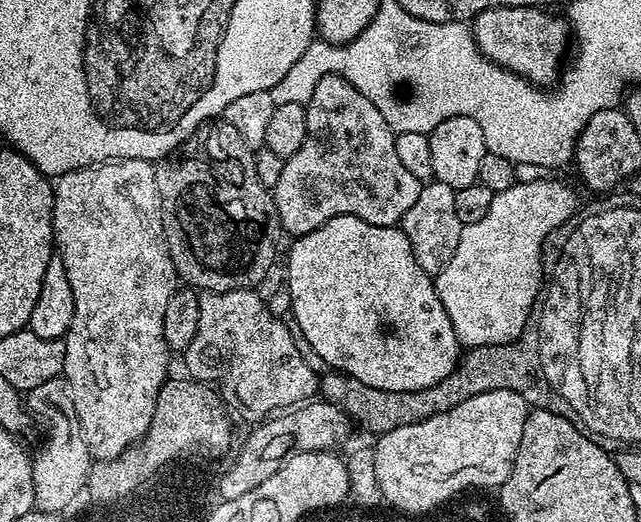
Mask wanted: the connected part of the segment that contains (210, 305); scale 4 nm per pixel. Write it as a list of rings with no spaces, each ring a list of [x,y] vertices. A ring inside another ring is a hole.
[[[245,290],[243,292],[204,292],[200,296],[200,309],[198,310],[198,334],[194,334],[194,342],[190,342],[190,346],[182,353],[182,360],[188,367],[187,375],[193,381],[199,382],[201,385],[209,386],[213,384],[214,387],[220,391],[220,396],[241,416],[244,420],[252,420],[251,422],[263,422],[269,416],[275,416],[285,410],[291,410],[315,397],[318,392],[318,376],[314,370],[310,370],[306,366],[305,359],[301,354],[298,354],[298,349],[295,345],[294,338],[291,337],[290,330],[287,328],[285,321],[279,316],[276,317],[262,301],[256,297],[257,293],[252,290]]]

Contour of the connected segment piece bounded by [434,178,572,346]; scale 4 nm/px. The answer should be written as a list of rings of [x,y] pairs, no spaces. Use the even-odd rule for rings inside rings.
[[[539,178],[517,182],[510,186],[510,190],[495,193],[486,215],[479,222],[470,222],[461,227],[454,258],[450,258],[450,262],[446,262],[444,269],[434,278],[438,298],[442,298],[442,306],[446,306],[446,314],[450,314],[454,334],[460,339],[461,345],[505,344],[518,338],[521,328],[526,326],[528,305],[531,305],[536,290],[541,237],[553,224],[567,217],[570,211],[571,188],[549,184],[545,178]]]

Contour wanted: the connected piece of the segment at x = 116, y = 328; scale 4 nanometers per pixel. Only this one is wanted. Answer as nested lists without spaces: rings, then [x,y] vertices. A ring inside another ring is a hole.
[[[114,160],[107,164],[79,168],[59,176],[52,193],[54,194],[54,222],[52,223],[54,248],[62,266],[66,266],[66,278],[70,278],[70,290],[74,290],[74,322],[70,322],[70,330],[63,338],[66,346],[66,362],[62,379],[68,385],[68,394],[72,398],[71,415],[76,417],[76,422],[80,425],[80,433],[84,435],[88,453],[96,460],[117,460],[121,454],[144,439],[150,422],[154,418],[154,406],[160,388],[170,376],[168,373],[170,350],[162,334],[162,318],[166,315],[166,306],[170,298],[176,293],[178,277],[174,262],[170,258],[168,243],[164,238],[162,198],[158,194],[156,164],[151,160]]]

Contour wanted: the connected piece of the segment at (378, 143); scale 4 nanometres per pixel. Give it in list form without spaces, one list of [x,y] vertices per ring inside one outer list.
[[[329,72],[318,78],[318,86],[314,86],[314,94],[310,94],[310,102],[306,106],[306,142],[293,156],[287,157],[282,166],[282,178],[278,178],[278,186],[271,189],[274,206],[278,210],[280,227],[289,237],[295,238],[310,234],[310,230],[318,230],[330,218],[353,216],[362,218],[374,226],[391,228],[399,225],[404,212],[414,206],[418,198],[422,182],[402,166],[398,159],[398,149],[394,146],[396,133],[378,114],[378,106],[366,98],[346,78]]]

